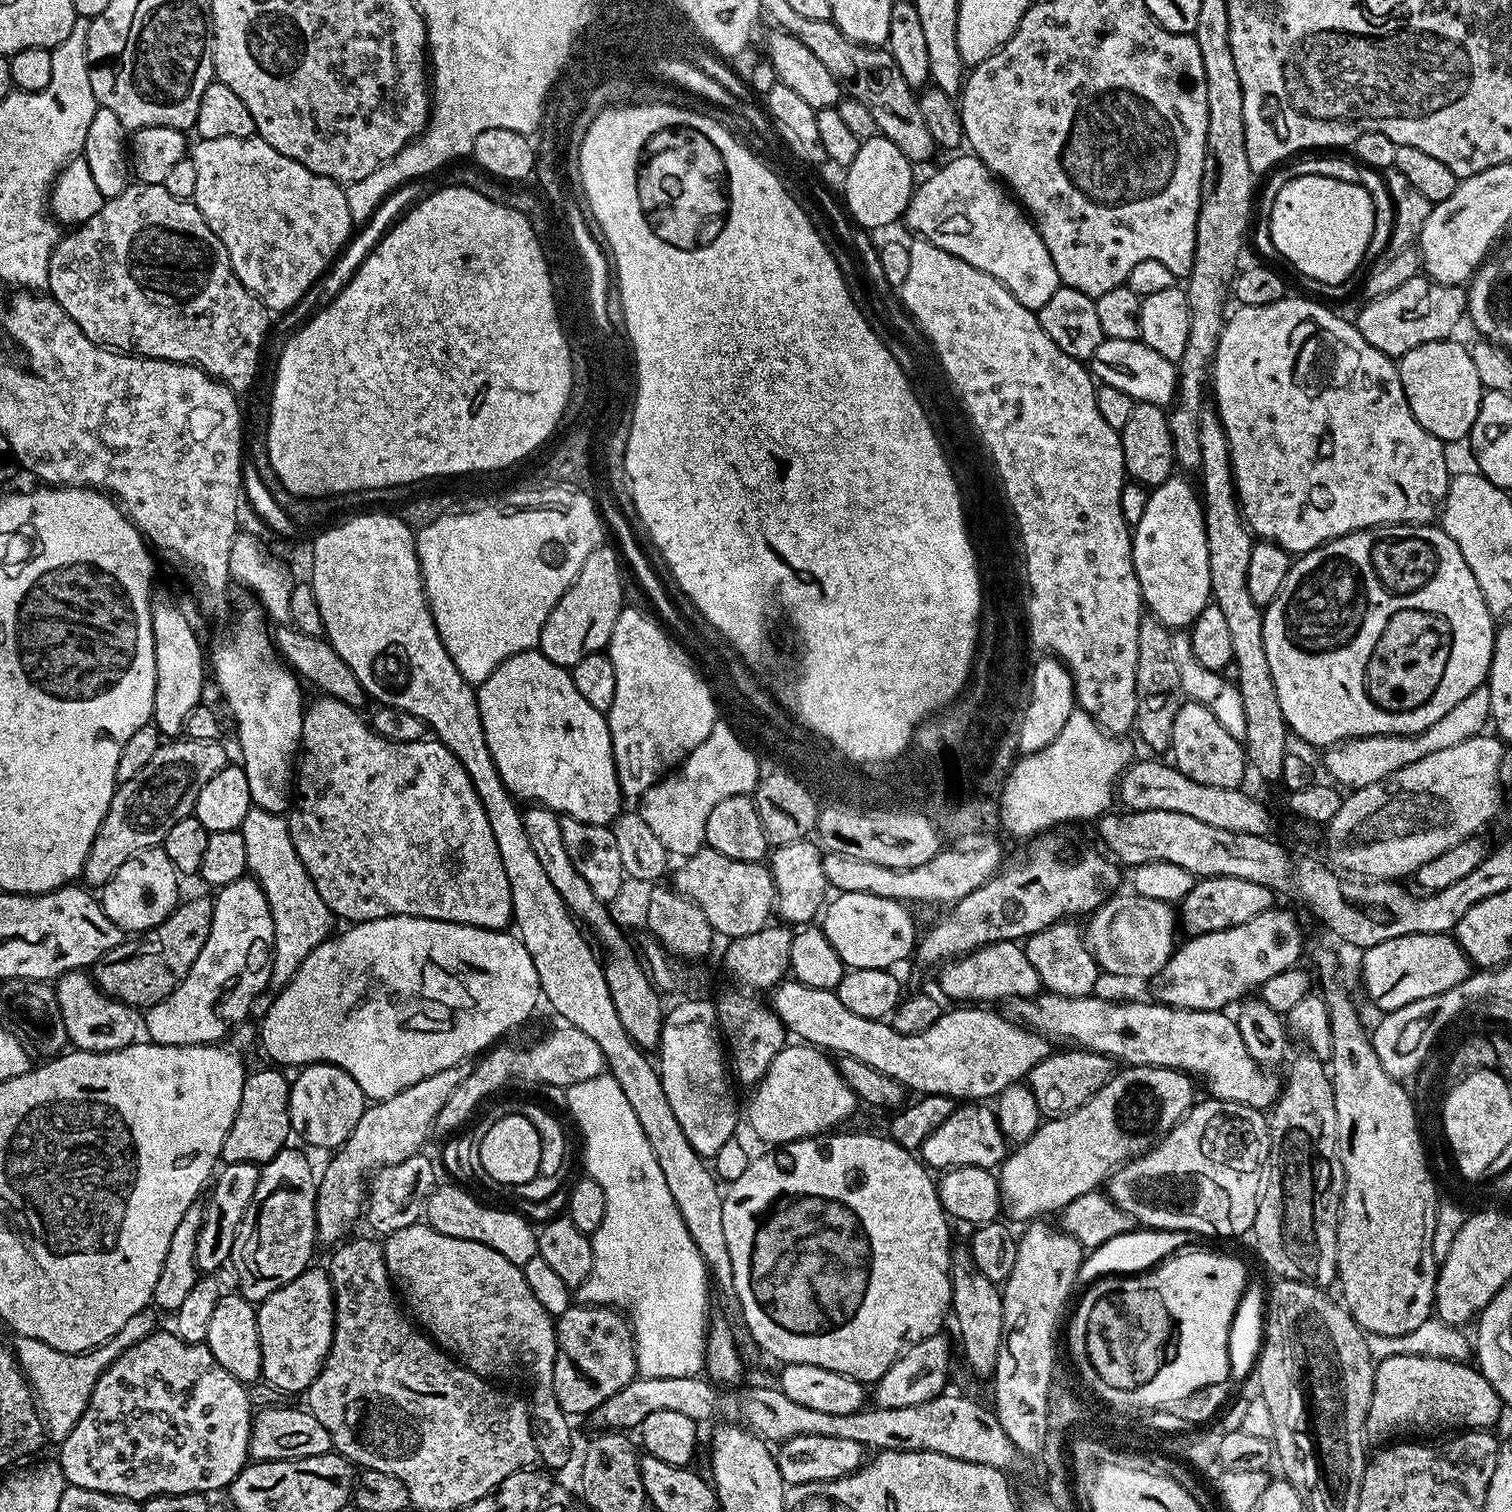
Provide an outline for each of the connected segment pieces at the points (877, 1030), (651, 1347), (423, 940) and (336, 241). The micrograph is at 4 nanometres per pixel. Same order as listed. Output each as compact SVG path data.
M785 978L771 989L770 1007L776 1013L785 1029L792 1032L797 1041L811 1044L829 1054L839 1054L858 1058L858 1062L866 1062L874 1070L894 1078L903 1084L905 1089L916 1091L926 1096L948 1096L952 1090L952 1099L957 1102L988 1102L1000 1095L1000 1092L1012 1083L1021 1082L1028 1071L1038 1062L1052 1055L1054 1048L1050 1046L1049 1037L1041 1036L1031 1028L1009 1018L999 1016L996 1012L987 1012L984 1006L956 1006L953 1012L941 1011L938 1022L930 1026L930 1030L922 1030L922 1034L898 1034L891 1023L884 1020L862 1018L862 1014L854 1014L847 1006L842 1006L842 998L836 996L833 989L818 990L814 986L806 986L802 982Z
M601 1074L590 1078L586 1082L571 1084L566 1090L568 1096L568 1108L584 1135L584 1164L588 1167L587 1175L598 1186L602 1186L602 1194L606 1194L606 1218L602 1218L602 1226L591 1233L592 1242L592 1272L575 1289L574 1296L581 1304L607 1304L614 1308L623 1310L632 1326L632 1335L636 1342L636 1370L640 1376L650 1378L686 1378L687 1376L700 1376L705 1371L704 1366L704 1340L708 1337L708 1326L710 1323L710 1311L708 1312L708 1284L710 1288L710 1273L704 1267L704 1260L700 1251L694 1246L690 1238L690 1230L686 1230L686 1222L682 1214L678 1214L678 1206L670 1194L670 1186L666 1186L666 1177L662 1175L662 1166L658 1166L658 1158L654 1158L654 1150L650 1150L650 1142L642 1130L642 1125L634 1115L630 1102L626 1102L626 1094L622 1094L622 1086L611 1074Z
M387 916L386 918L378 918L377 920L362 920L353 923L344 933L333 935L331 938L324 940L307 956L302 964L298 966L298 970L288 979L288 983L279 989L280 992L272 1000L272 1005L268 1008L268 1013L264 1016L264 1021L260 1024L260 1032L258 1028L258 1040L260 1036L260 1044L264 1047L264 1052L277 1065L280 1064L296 1064L295 1066L307 1066L310 1064L337 1064L342 1070L346 1070L346 1074L350 1074L350 1078L354 1078L354 1082L358 1082L358 1086L363 1090L365 1097L369 1101L375 1102L385 1100L394 1094L398 1094L402 1090L406 1090L410 1086L414 1086L414 1082L422 1082L422 1078L430 1078L430 1074L438 1074L438 1070L446 1070L446 1066L454 1066L454 1062L462 1062L479 1057L485 1050L493 1047L497 1043L499 1036L507 1034L511 1028L516 1028L532 1011L536 1008L536 1003L541 1003L542 993L540 983L538 982L538 970L534 970L534 962L530 962L530 954L526 954L526 946L511 931L493 930L491 928L475 928L469 924L451 924L450 922L442 922L441 920L427 920L421 916Z
M255 134L246 138L197 139L191 145L190 158L198 173L192 200L202 218L206 218L206 226L210 226L222 246L226 246L230 266L242 286L260 297L265 308L273 313L294 307L354 231L344 188L335 180L306 170L306 166L294 162L294 158L278 154L274 146Z

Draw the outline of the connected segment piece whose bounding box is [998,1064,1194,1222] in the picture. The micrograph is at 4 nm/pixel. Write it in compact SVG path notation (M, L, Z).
M1141 1064L1135 1066L1124 1066L1120 1069L1113 1071L1112 1076L1109 1078L1098 1091L1088 1099L1086 1103L1080 1108L1075 1108L1074 1111L1069 1112L1067 1116L1058 1116L1055 1118L1048 1118L1041 1123L1040 1127L1027 1141L1021 1143L1015 1150L1017 1152L1009 1151L1005 1155L1002 1163L998 1168L998 1179L1000 1182L1000 1203L1002 1205L1003 1215L1009 1221L1012 1220L1024 1220L1023 1222L1030 1222L1041 1214L1048 1214L1044 1212L1056 1212L1059 1213L1070 1202L1074 1202L1074 1198L1082 1198L1082 1194L1090 1194L1097 1191L1105 1183L1105 1180L1112 1175L1113 1171L1120 1167L1121 1164L1129 1161L1134 1156L1141 1155L1148 1151L1157 1143L1158 1138L1163 1137L1165 1132L1177 1123L1177 1121L1183 1119L1185 1113L1194 1103L1194 1097L1192 1097L1192 1083L1194 1083L1193 1077L1189 1073L1182 1072L1178 1068L1159 1068L1158 1066L1142 1066Z

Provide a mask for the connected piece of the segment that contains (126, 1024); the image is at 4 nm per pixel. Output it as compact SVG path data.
M87 971L67 972L55 981L58 1010L71 1047L82 1052L117 1052L137 1039L138 1016L132 1005L101 992Z

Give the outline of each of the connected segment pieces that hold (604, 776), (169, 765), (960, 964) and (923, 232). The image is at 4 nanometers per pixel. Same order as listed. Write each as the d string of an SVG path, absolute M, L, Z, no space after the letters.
M538 650L520 652L499 664L494 674L479 685L476 701L480 707L486 746L494 758L494 766L498 766L498 774L502 774L502 782L513 796L591 824L611 825L620 815L622 793L612 757L608 721L605 713L594 710L594 706L578 694L569 669L550 662L550 658Z
M169 739L161 743L154 758L150 758L134 778L117 787L84 863L82 880L85 885L103 889L122 862L135 852L163 845L166 834L170 834L170 826L174 826L176 820L193 815L202 786L206 786L208 779L229 763L230 756L220 743L219 739Z
M999 940L996 944L986 944L967 956L953 958L939 969L940 988L952 1002L988 1002L984 1000L1004 1000L1027 998L1037 995L1042 985L1038 970L1034 970L1030 958L1026 958L1023 947L1010 940Z
M974 154L967 155L942 165L929 180L924 180L921 184L919 181L908 209L904 211L903 223L908 223L909 230L916 232L912 234L919 239L929 240L934 246L970 262L970 266L990 274L995 280L1000 280L1002 286L1006 286L1006 290L1010 290L1010 294L1014 294L1014 298L1022 302L1022 306L1038 310L1046 306L1057 288L1061 287L1058 270L1054 270L1054 258L1050 258L1046 242L1042 242L1040 232L1023 207L1011 195L1002 191L991 170L978 157Z

